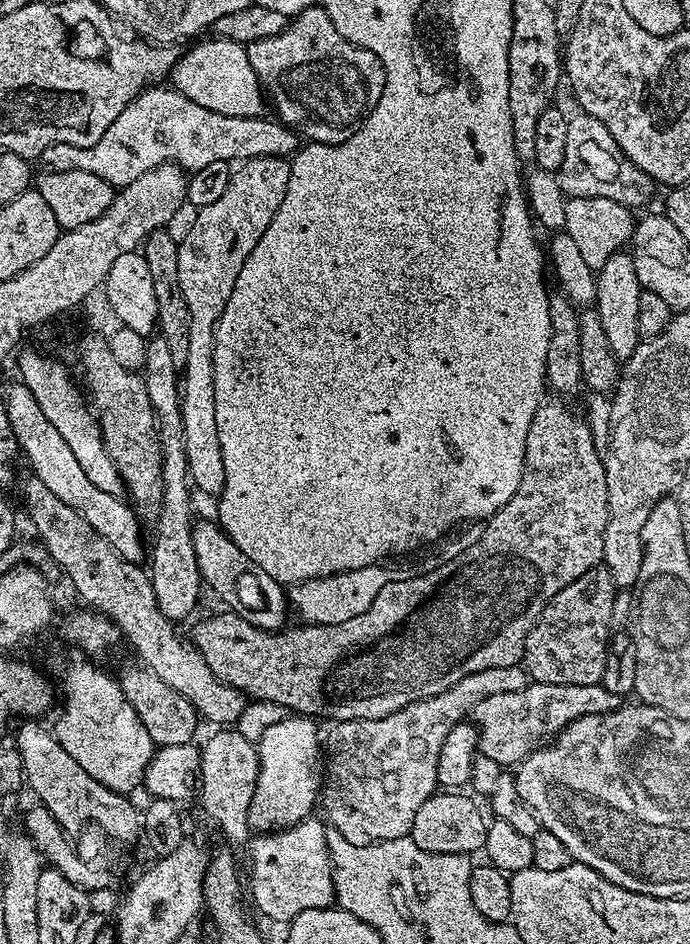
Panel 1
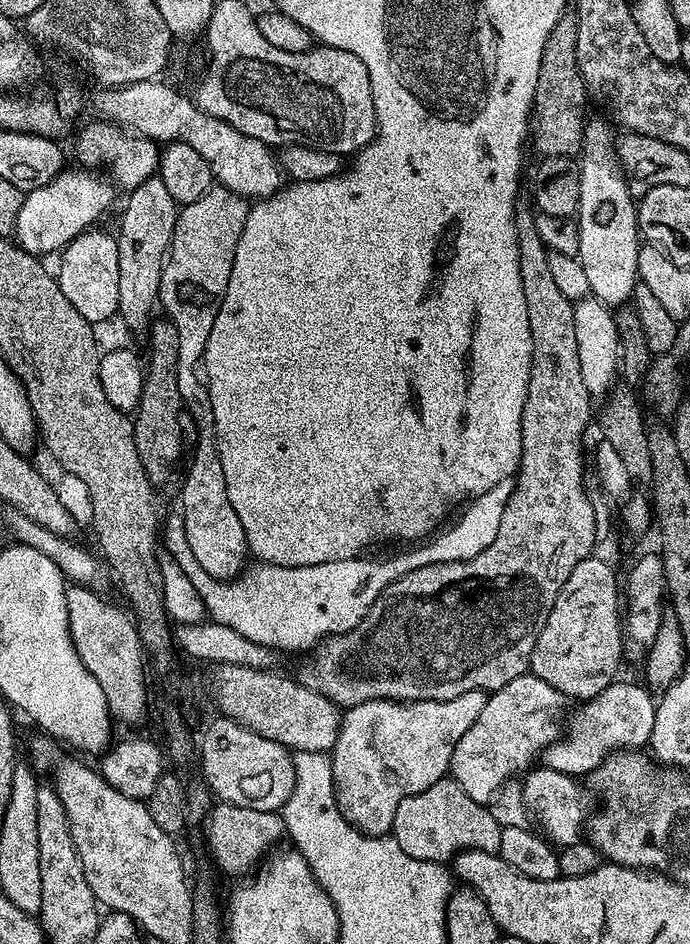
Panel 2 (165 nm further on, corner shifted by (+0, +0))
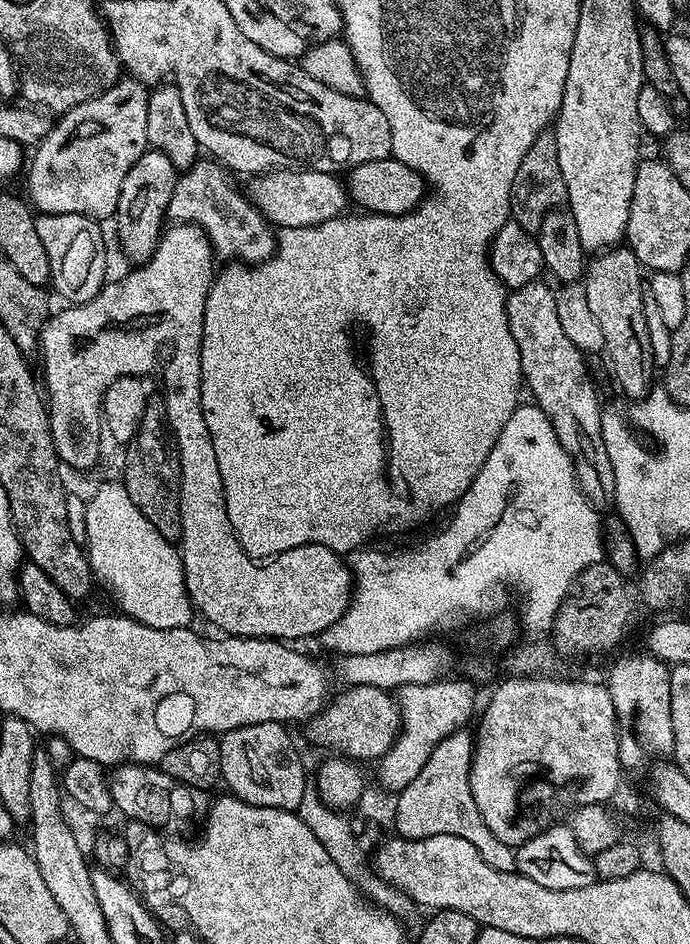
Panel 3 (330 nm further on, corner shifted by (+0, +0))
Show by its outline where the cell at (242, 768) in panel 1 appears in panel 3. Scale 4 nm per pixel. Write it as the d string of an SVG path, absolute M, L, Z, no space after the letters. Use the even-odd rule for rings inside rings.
M256 723L223 733L221 779L240 800L250 805L297 811L308 791L306 770L285 725Z

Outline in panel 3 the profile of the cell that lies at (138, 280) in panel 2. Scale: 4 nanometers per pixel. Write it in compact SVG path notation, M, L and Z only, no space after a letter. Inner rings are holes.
M155 150L144 152L142 158L130 166L126 178L122 178L122 194L118 198L114 223L120 248L129 260L129 265L142 265L154 254L166 227L170 198L174 194L177 179L178 169L170 162L170 158Z

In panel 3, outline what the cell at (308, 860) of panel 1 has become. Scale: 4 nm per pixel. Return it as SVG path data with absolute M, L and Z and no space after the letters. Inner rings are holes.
M125 762L115 765L107 777L107 787L112 796L112 803L115 811L121 812L122 815L128 816L135 823L148 824L151 828L157 830L167 830L169 833L179 833L179 828L184 828L191 822L195 816L199 818L207 817L210 807L210 796L203 788L188 788L184 784L179 784L170 774L166 774L154 764L134 764Z

